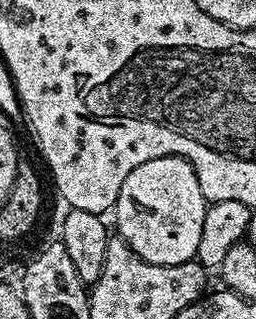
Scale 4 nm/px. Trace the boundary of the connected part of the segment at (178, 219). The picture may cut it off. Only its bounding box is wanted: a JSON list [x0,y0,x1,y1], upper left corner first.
[113,157,208,265]

